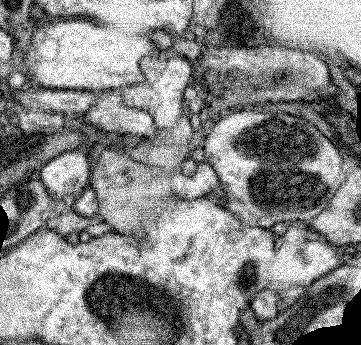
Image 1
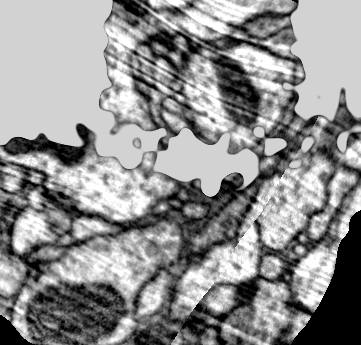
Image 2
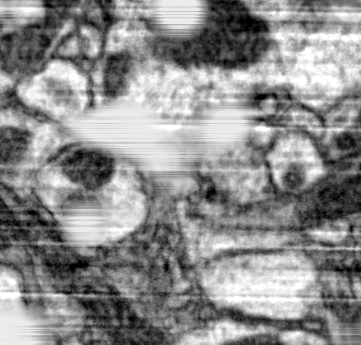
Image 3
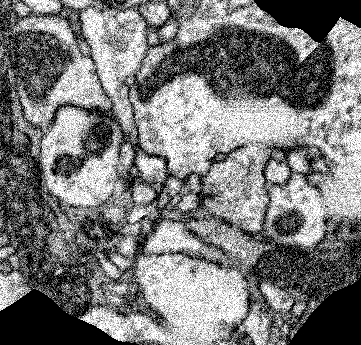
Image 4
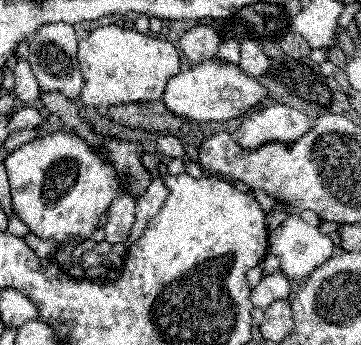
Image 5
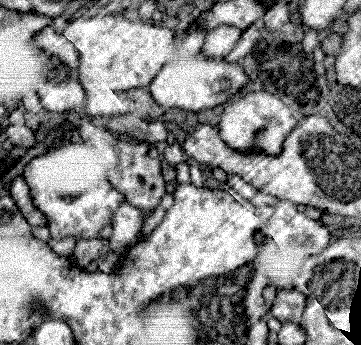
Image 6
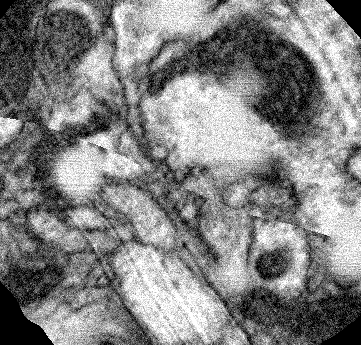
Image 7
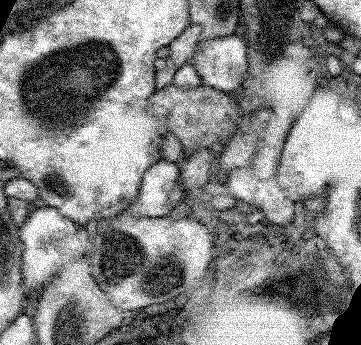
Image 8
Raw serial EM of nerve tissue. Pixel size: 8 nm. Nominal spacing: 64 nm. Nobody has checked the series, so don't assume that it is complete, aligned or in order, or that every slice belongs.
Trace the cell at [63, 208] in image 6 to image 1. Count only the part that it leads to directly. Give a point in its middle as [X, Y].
[67, 175]

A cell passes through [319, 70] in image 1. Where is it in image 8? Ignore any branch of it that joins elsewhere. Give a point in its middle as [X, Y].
[247, 265]

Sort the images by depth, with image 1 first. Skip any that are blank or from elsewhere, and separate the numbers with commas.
1, 8, 3, 4, 7, 6, 5, 2

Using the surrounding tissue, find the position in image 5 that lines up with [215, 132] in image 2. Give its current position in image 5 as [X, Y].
[104, 181]

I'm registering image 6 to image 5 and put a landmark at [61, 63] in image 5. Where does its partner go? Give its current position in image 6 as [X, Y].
[67, 77]

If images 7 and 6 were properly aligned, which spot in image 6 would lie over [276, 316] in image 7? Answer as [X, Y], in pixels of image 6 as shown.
[39, 143]

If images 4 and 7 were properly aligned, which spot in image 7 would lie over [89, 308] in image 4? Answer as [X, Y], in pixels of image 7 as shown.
[56, 289]

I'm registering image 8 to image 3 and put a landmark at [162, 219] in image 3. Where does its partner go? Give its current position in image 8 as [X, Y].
[217, 212]

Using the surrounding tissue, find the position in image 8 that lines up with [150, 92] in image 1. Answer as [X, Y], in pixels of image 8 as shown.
[268, 173]

